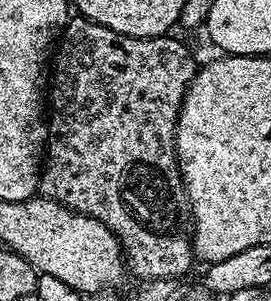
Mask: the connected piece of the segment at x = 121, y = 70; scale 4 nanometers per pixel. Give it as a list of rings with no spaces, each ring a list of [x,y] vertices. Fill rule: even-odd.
[[[83,18],[69,19],[68,25],[64,27],[62,35],[59,37],[58,43],[54,48],[54,63],[50,68],[50,119],[47,121],[48,138],[46,141],[46,159],[42,164],[42,171],[40,174],[40,187],[38,189],[41,197],[48,197],[61,206],[71,208],[75,212],[80,212],[82,215],[92,216],[98,222],[104,223],[113,234],[120,240],[120,245],[123,248],[123,254],[126,257],[126,268],[129,273],[136,275],[138,279],[144,280],[140,282],[151,282],[154,280],[167,280],[169,282],[175,281],[175,276],[184,276],[192,268],[192,260],[194,261],[194,253],[192,251],[192,233],[190,225],[192,223],[192,213],[188,207],[188,195],[184,189],[184,179],[180,176],[180,164],[176,160],[176,123],[180,117],[180,107],[184,101],[186,90],[190,86],[190,82],[196,77],[198,71],[198,63],[192,57],[192,52],[180,40],[175,40],[175,35],[165,34],[163,36],[147,36],[146,38],[138,38],[137,36],[127,36],[126,34],[118,34],[114,30],[110,30],[101,24],[95,24],[92,20],[85,20]]]

